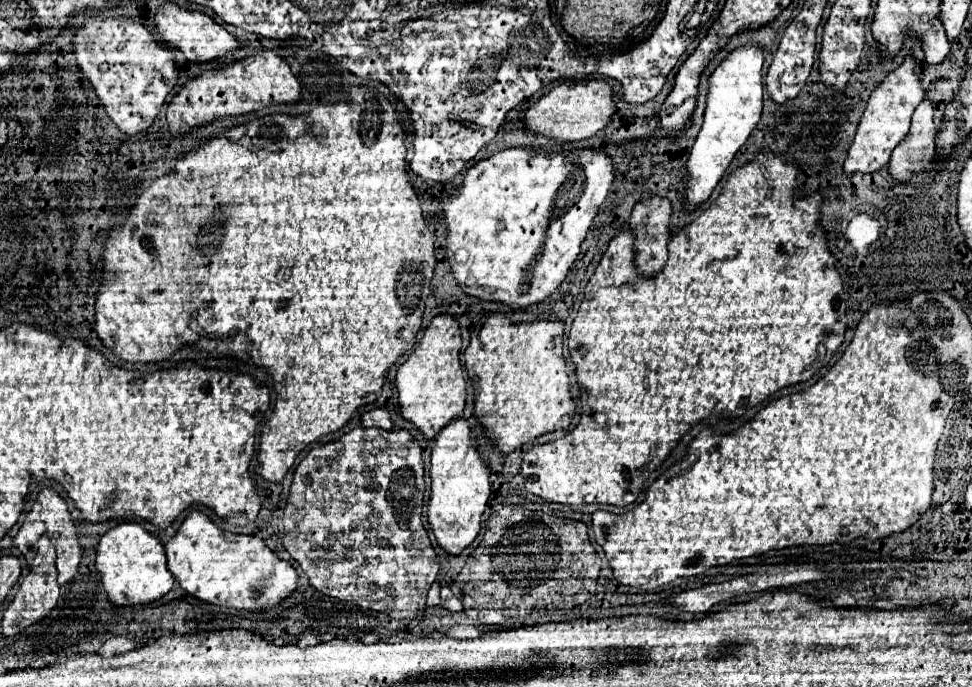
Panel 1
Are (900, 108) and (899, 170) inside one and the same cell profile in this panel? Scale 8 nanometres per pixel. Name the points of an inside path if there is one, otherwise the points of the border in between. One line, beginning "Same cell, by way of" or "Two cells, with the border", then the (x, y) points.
Two cells, with the border (887, 166), (890, 163), (895, 147), (899, 146), (899, 143), (906, 138), (909, 132), (915, 109), (925, 99)

